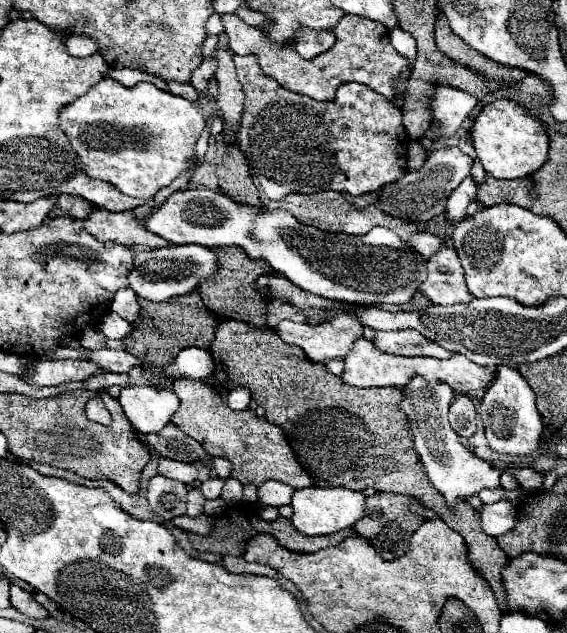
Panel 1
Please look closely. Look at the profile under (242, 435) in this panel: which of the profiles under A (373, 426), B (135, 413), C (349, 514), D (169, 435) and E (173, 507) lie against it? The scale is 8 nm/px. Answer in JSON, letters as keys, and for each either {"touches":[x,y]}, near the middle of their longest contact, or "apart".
{"A":{"touches":[291,448]},"B":{"touches":[179,401]},"C":{"touches":[303,487]},"D":{"touches":[190,436]},"E":"apart"}

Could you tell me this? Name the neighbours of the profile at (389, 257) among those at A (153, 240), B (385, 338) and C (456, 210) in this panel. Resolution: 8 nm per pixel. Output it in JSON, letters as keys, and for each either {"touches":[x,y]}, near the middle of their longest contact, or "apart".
{"A":{"touches":[156,234]},"B":"apart","C":"apart"}

